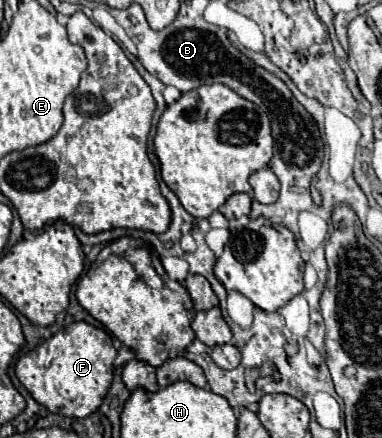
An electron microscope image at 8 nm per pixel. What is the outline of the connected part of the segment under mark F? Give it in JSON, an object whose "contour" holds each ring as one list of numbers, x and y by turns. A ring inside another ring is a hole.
{"contour":[[72,322,68,328,44,340,16,362,16,376,32,398,54,414,86,418,100,408,114,376,116,348,112,336,88,322]]}

